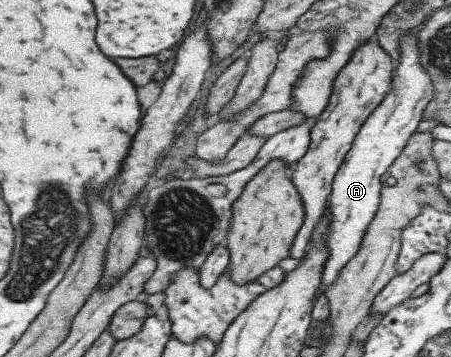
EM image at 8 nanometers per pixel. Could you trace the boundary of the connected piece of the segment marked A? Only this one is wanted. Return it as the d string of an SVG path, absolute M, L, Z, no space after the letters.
M409 29L405 30L398 40L400 55L391 73L391 91L361 124L331 184L329 195L331 223L328 225L330 231L327 232L326 246L329 250L329 258L324 265L322 287L316 293L316 297L319 294L324 295L323 291L338 279L343 265L359 250L359 241L363 239L363 233L379 205L381 177L387 173L391 163L402 152L406 141L421 120L425 105L431 100L433 87L431 87L429 75L419 65L416 37L407 35Z

